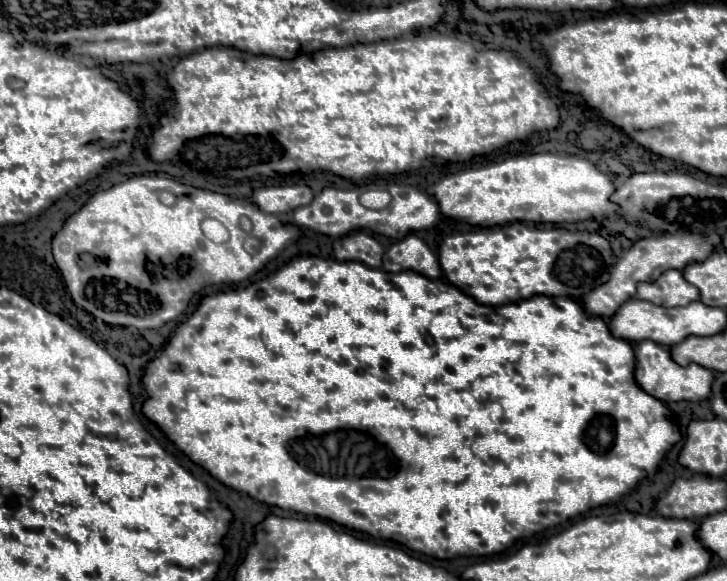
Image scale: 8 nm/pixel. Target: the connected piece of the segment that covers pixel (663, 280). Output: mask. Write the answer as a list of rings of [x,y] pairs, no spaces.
[[[666,270],[656,282],[640,284],[636,298],[656,302],[658,306],[686,306],[700,298],[696,286],[684,280],[680,270]]]

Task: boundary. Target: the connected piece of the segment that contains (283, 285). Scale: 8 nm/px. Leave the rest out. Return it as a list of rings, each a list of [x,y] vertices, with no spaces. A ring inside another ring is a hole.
[[[304,256],[304,258],[294,258],[292,262],[288,262],[286,266],[281,266],[275,272],[268,275],[268,278],[250,284],[246,288],[238,288],[238,290],[230,290],[230,292],[220,292],[220,294],[212,294],[202,298],[200,306],[196,308],[196,312],[178,326],[176,334],[170,338],[168,346],[164,348],[164,354],[160,354],[160,358],[156,358],[156,362],[152,362],[152,366],[148,366],[148,370],[144,372],[144,384],[148,390],[148,400],[144,402],[144,416],[150,418],[152,422],[156,422],[166,434],[168,438],[186,454],[190,456],[192,462],[200,464],[202,468],[206,468],[214,478],[218,478],[222,484],[246,492],[252,498],[284,508],[284,510],[294,510],[306,516],[316,516],[316,518],[324,518],[324,520],[332,520],[336,524],[342,524],[350,530],[356,532],[366,532],[374,538],[380,540],[388,540],[388,542],[396,542],[400,546],[406,546],[410,550],[428,554],[428,556],[438,556],[438,558],[454,558],[454,556],[492,556],[492,554],[500,554],[502,550],[506,550],[510,544],[514,544],[520,538],[528,538],[534,536],[542,530],[554,528],[566,520],[572,520],[592,508],[610,504],[622,496],[626,496],[628,492],[632,492],[632,488],[646,476],[656,474],[660,470],[660,462],[666,456],[666,452],[682,438],[678,424],[672,420],[672,412],[668,410],[668,406],[664,402],[660,402],[658,398],[646,394],[638,382],[634,380],[634,348],[628,340],[616,338],[612,336],[608,324],[604,318],[600,316],[588,316],[588,312],[584,310],[584,306],[578,300],[572,298],[548,298],[548,296],[532,296],[528,300],[520,300],[520,302],[512,302],[512,304],[504,304],[504,306],[486,306],[476,302],[472,296],[468,296],[466,292],[462,292],[460,288],[456,288],[450,282],[444,280],[430,280],[424,278],[422,274],[416,274],[412,270],[406,272],[382,272],[382,270],[374,270],[368,268],[360,262],[339,262],[335,259],[318,258],[318,256]],[[396,406],[404,408],[402,412],[394,412]],[[392,460],[398,462],[396,464],[396,474],[390,478],[392,472]]]

